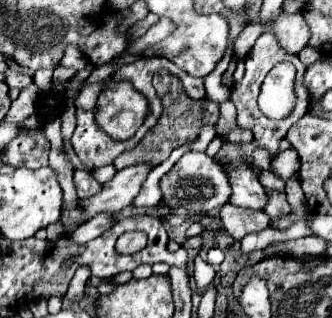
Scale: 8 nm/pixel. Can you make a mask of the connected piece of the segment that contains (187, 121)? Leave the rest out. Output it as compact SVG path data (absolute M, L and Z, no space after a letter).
M160 70L154 74L154 88L162 100L162 114L156 122L156 126L152 126L146 136L138 142L136 148L132 150L126 150L122 152L116 160L114 160L114 166L118 170L126 168L126 166L132 166L132 164L152 164L152 166L158 166L162 164L170 152L190 140L194 140L198 136L198 130L202 124L216 124L218 120L218 104L202 98L202 100L192 100L186 96L186 92L182 90L178 78L174 78L172 74Z

